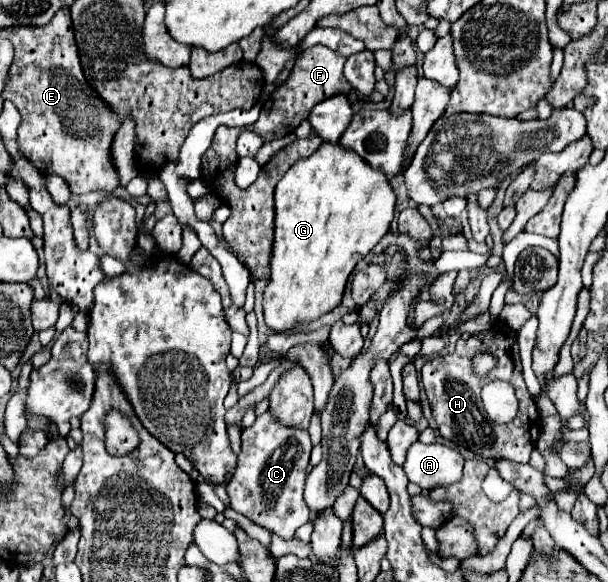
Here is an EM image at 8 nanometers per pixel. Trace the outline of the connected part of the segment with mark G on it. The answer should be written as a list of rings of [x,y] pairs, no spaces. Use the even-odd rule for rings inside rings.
[[[323,141],[319,145],[319,149],[309,155],[299,159],[285,175],[283,179],[277,183],[275,187],[275,243],[273,243],[273,257],[271,257],[271,277],[269,277],[269,285],[265,289],[265,299],[263,299],[263,313],[265,313],[265,323],[269,327],[273,327],[275,331],[287,331],[291,327],[295,327],[297,323],[309,323],[317,317],[321,317],[323,313],[329,313],[331,309],[335,309],[341,303],[343,297],[343,289],[347,285],[347,279],[351,275],[351,271],[355,269],[355,265],[387,235],[389,225],[395,217],[395,191],[387,179],[387,175],[375,167],[371,167],[365,159],[361,159],[353,149],[341,147],[341,143],[329,143]]]

